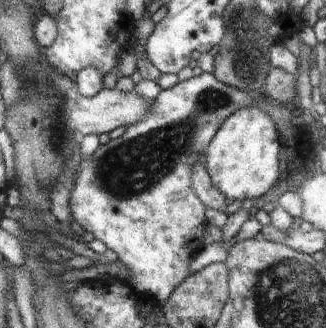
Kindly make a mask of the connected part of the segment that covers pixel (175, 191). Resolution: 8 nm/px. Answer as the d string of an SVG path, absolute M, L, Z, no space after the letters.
M203 73L187 81L179 81L171 88L162 89L142 120L133 123L122 136L99 145L89 158L81 162L81 172L71 190L72 218L117 254L131 272L127 282L135 291L160 306L189 276L189 264L193 262L193 256L205 245L205 208L192 186L193 166L200 162L202 156L207 156L207 148L219 124L223 124L231 112L241 108L259 108L261 112L267 112L267 116L275 120L279 131L289 126L289 121L294 118L287 108L275 108L269 104L265 96L255 98L243 89L223 84L213 73Z

